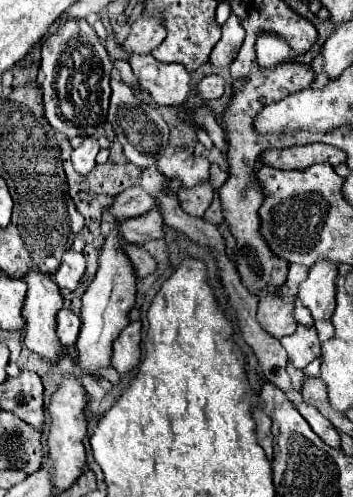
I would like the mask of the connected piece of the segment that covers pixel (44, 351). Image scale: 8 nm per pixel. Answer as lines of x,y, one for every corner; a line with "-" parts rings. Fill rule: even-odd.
37,268
27,270
23,280
27,282
27,294
25,294
25,302
23,302
25,344
27,344
29,350
37,352
39,356
43,356
47,360
59,360
63,356
63,346
55,336
55,314
63,306
63,298
61,298
59,286
53,282
51,274
45,274
45,272
37,270

